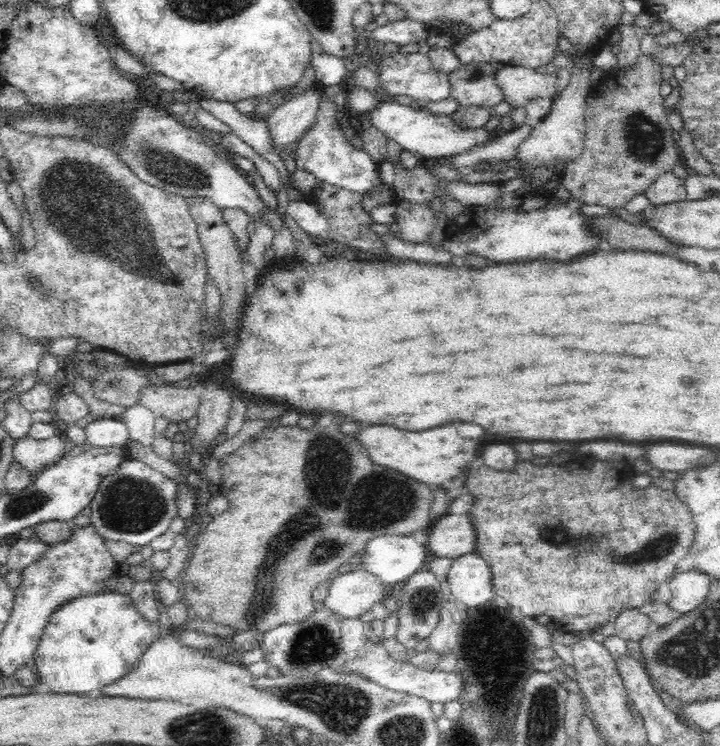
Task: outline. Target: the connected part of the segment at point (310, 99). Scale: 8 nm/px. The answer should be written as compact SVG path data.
M312 85L302 94L287 99L267 117L268 131L272 138L272 147L281 152L288 144L303 136L306 130L316 122L319 109L319 94L322 86Z

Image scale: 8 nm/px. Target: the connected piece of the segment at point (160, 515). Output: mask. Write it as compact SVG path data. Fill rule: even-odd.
M126 458L116 472L100 481L89 504L93 511L89 516L89 524L96 527L106 540L122 540L132 546L148 545L156 537L169 532L171 522L178 516L176 491L173 480L159 470L139 460Z

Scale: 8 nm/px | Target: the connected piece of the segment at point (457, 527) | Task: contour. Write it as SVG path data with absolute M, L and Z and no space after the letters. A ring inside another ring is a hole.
M466 512L460 515L446 514L432 523L428 528L429 536L425 542L427 551L432 556L440 558L458 558L472 553L475 549L477 532L473 529L470 515Z

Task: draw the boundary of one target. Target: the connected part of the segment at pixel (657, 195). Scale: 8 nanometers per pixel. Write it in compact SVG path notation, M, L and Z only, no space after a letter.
M672 171L660 174L660 178L646 191L645 196L651 205L670 204L686 200L687 192L685 180L678 178Z

